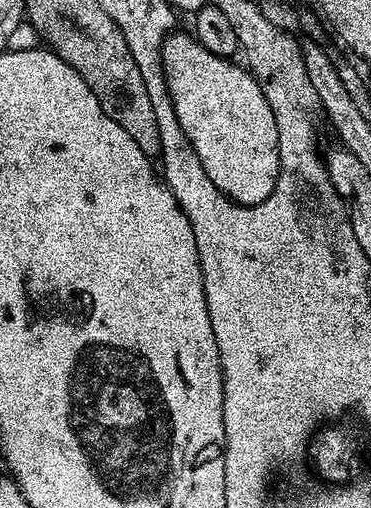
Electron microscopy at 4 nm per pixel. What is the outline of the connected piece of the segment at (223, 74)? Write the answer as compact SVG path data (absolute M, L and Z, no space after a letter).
M173 31L162 44L167 91L171 95L175 115L179 115L179 127L183 127L187 139L191 139L191 147L195 147L195 155L199 155L199 163L203 163L207 179L215 183L224 197L231 198L238 205L258 205L273 194L277 178L281 176L279 131L275 131L275 115L271 115L271 107L259 83L244 64L236 65L235 62L207 51L207 47L197 42L196 36L189 31Z

